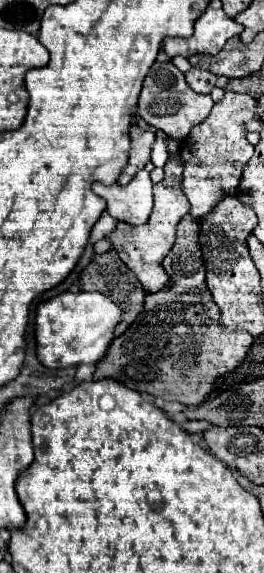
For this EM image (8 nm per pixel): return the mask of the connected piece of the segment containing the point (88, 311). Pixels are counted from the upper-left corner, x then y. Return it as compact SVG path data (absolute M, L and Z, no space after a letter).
M59 293L41 303L35 313L37 357L49 369L73 367L79 363L97 363L107 355L115 339L115 327L121 323L123 311L103 293Z

